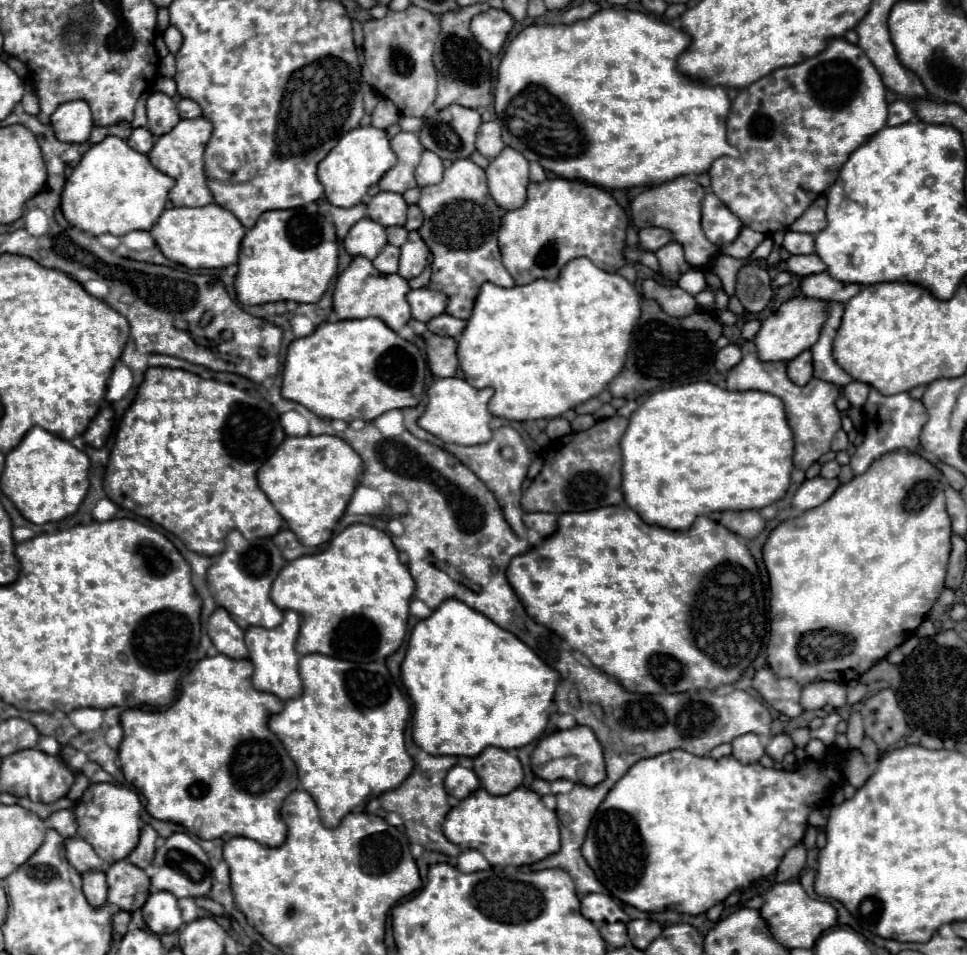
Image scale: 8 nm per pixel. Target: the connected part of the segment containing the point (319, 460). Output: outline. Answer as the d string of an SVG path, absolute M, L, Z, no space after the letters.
M286 436L278 450L260 466L256 478L288 528L304 546L320 546L332 538L334 524L346 510L362 474L360 456L336 436Z

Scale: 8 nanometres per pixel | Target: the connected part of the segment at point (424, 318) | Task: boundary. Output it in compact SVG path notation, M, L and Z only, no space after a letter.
M418 288L408 292L408 302L412 308L412 318L420 322L428 322L428 318L434 318L436 314L444 312L446 298L440 292L428 290L428 288Z

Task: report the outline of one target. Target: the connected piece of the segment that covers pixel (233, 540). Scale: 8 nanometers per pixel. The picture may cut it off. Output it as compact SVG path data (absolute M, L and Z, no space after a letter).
M232 530L226 536L224 544L226 544L224 552L216 558L216 562L208 568L208 574L206 574L208 588L214 602L226 608L232 620L244 630L250 626L262 626L262 628L278 626L284 618L284 612L278 606L274 606L274 602L270 600L270 586L276 574L286 564L278 546L270 538L252 540L250 544L238 530Z

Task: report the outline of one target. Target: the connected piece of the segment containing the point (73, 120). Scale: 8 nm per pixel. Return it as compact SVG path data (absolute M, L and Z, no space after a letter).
M74 100L56 108L50 116L52 130L60 142L86 142L92 130L92 114L86 102Z

